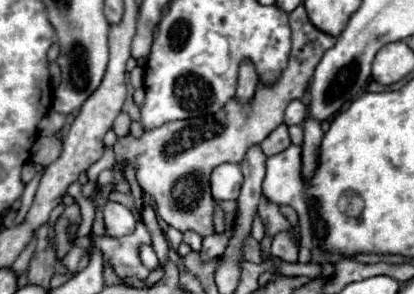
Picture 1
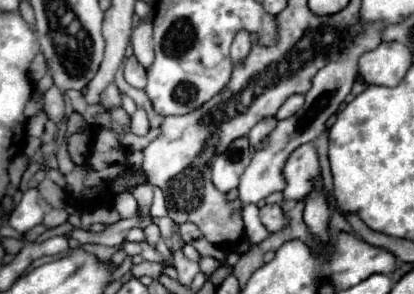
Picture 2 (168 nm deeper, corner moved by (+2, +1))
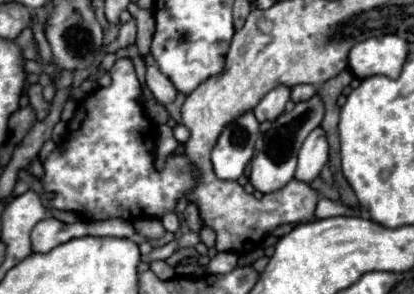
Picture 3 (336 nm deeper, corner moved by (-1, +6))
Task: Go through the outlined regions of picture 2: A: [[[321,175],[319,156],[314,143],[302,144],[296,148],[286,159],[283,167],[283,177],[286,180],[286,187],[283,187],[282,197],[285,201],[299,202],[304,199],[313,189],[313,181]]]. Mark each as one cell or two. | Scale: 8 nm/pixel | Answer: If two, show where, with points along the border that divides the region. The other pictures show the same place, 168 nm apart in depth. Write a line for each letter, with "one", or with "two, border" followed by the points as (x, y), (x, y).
A: one

